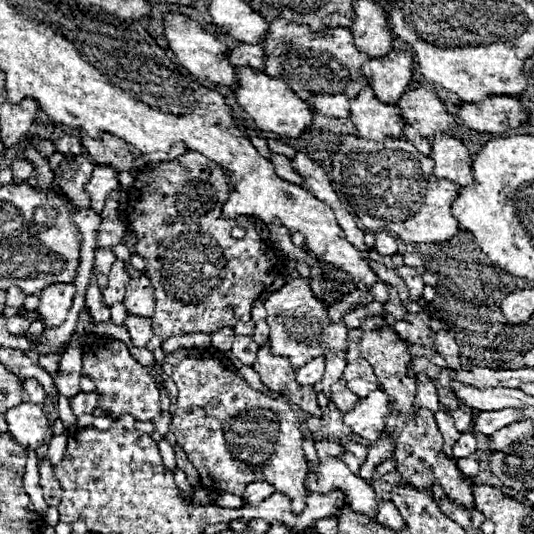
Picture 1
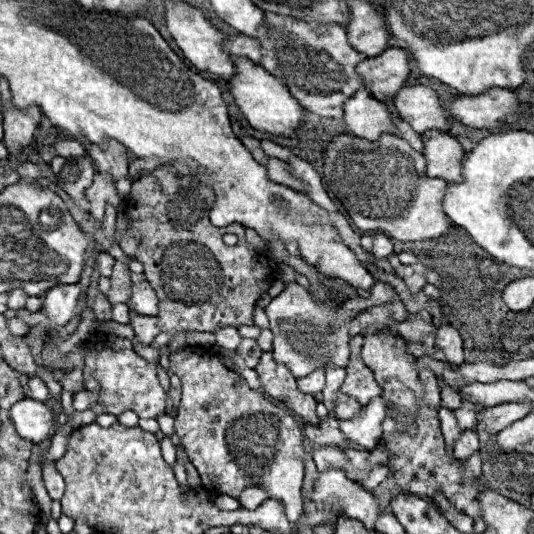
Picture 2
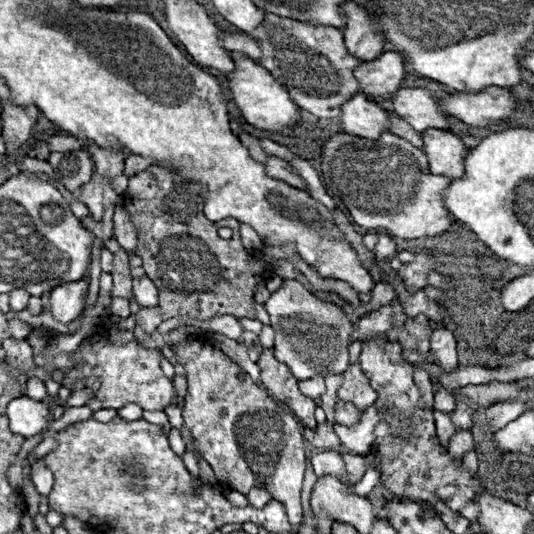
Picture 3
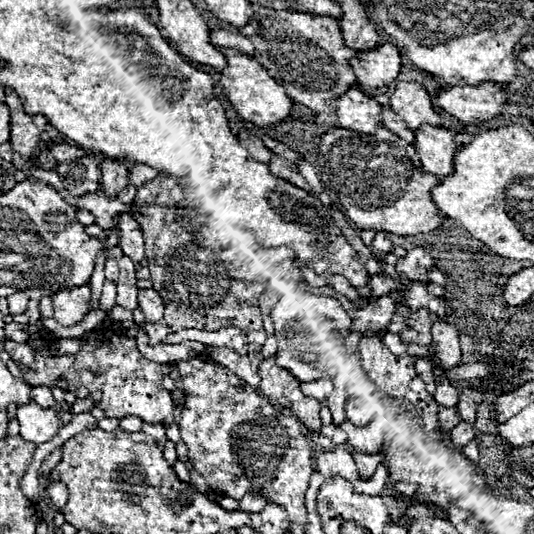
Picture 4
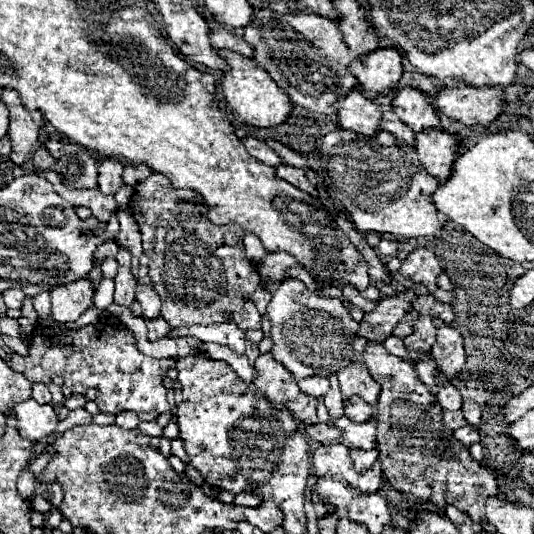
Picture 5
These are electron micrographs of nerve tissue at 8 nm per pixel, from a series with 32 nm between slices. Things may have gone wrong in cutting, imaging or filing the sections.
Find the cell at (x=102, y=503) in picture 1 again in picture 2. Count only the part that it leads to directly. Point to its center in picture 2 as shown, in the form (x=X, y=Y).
(x=115, y=478)

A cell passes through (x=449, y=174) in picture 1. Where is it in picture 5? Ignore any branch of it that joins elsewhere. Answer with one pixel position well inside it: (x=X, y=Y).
(x=438, y=151)

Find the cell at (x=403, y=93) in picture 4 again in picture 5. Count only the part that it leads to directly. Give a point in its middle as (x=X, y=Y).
(x=411, y=104)

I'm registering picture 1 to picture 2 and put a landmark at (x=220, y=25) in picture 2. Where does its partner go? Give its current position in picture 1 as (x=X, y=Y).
(x=217, y=35)

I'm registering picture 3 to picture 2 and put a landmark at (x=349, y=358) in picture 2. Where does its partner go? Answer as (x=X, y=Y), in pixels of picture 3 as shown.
(x=347, y=364)

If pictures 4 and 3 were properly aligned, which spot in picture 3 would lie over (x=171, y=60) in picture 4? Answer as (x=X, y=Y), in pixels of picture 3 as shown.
(x=177, y=59)

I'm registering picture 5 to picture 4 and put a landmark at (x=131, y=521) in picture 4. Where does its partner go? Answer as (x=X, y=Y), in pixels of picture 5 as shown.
(x=128, y=517)

